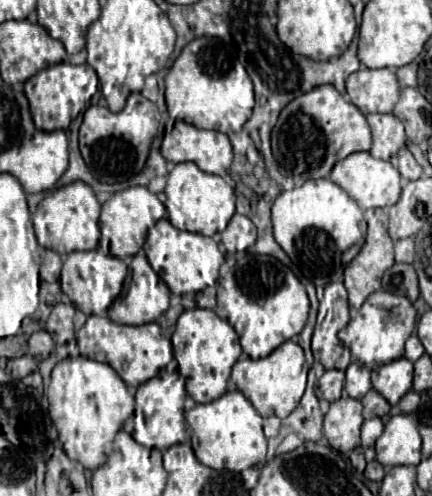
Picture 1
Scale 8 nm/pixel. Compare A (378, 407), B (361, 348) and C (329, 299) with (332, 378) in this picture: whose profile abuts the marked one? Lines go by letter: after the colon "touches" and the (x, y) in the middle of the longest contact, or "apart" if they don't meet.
A: apart
B: apart
C: touches (333, 369)

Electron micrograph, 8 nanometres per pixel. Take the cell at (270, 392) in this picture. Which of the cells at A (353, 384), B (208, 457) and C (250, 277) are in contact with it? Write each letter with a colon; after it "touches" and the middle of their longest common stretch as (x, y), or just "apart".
A: apart
B: touches (251, 402)
C: touches (278, 346)

